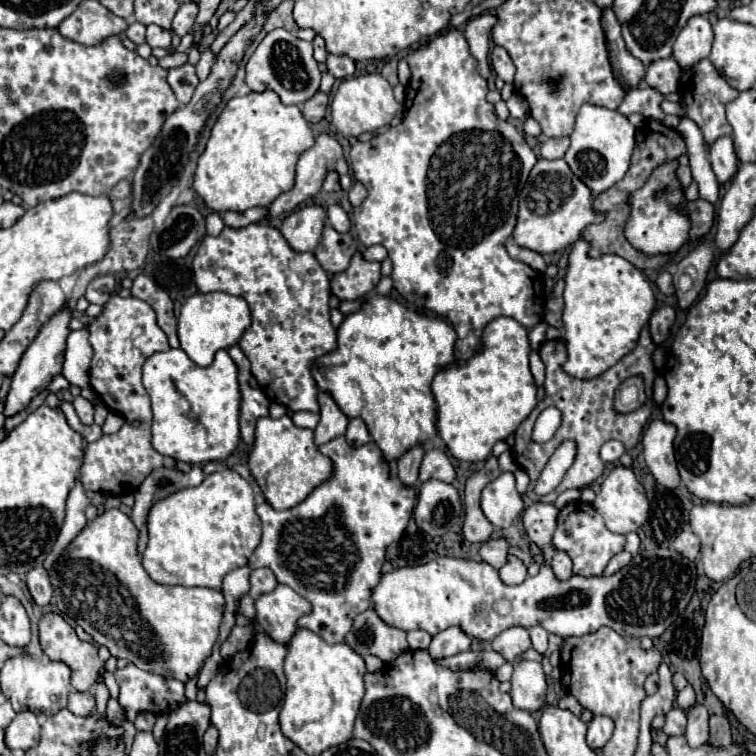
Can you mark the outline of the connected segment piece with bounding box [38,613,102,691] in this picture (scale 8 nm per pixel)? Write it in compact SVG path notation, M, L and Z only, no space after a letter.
M46 613L40 623L40 645L50 659L64 661L72 669L72 685L78 691L88 691L102 667L98 649L92 643L78 639L76 631L58 615Z

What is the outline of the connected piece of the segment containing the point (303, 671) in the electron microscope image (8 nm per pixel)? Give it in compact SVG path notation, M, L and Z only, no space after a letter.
M296 629L284 661L288 687L280 711L282 733L308 755L340 745L352 737L354 719L364 695L364 659L346 643L328 645L310 629Z

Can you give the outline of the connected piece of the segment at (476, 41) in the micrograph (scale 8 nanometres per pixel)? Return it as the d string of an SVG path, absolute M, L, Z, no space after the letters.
M480 15L466 23L464 37L470 45L470 53L476 59L476 71L488 79L490 77L490 65L488 65L488 51L490 51L490 29L494 27L496 17Z

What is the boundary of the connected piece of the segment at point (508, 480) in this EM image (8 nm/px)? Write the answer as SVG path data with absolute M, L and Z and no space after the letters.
M510 471L500 473L498 479L482 491L482 511L494 527L510 527L522 509L524 501L516 491L514 475Z

